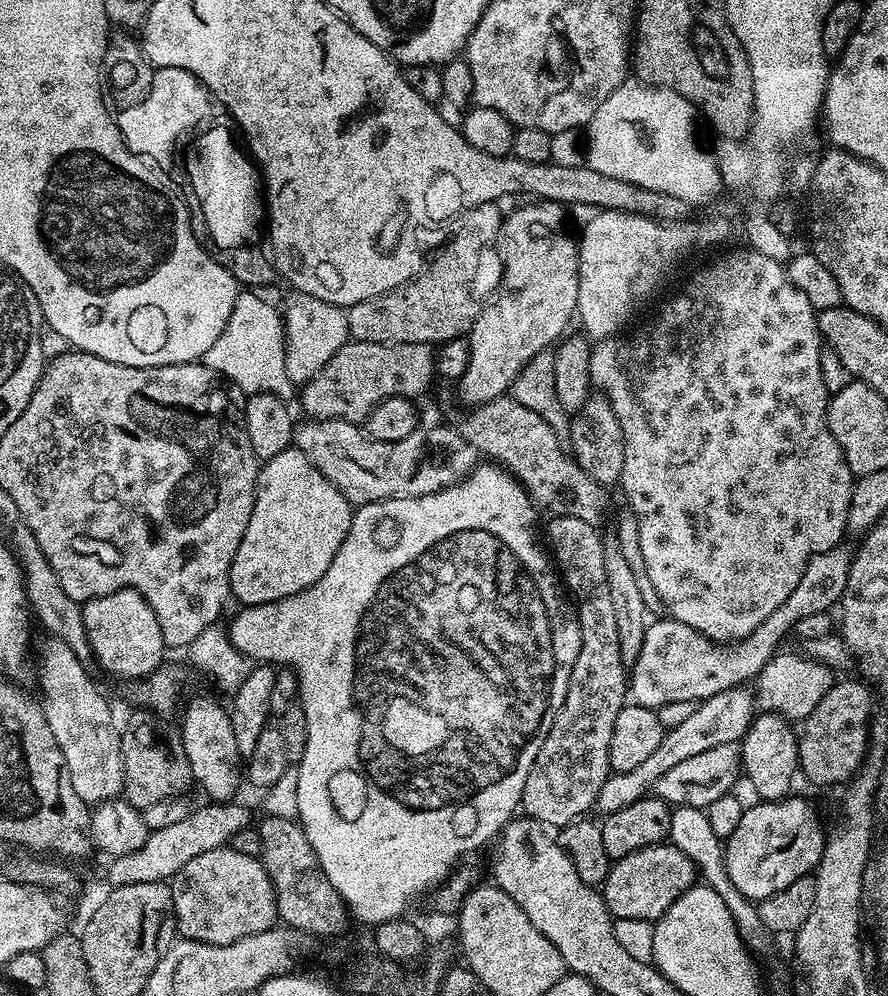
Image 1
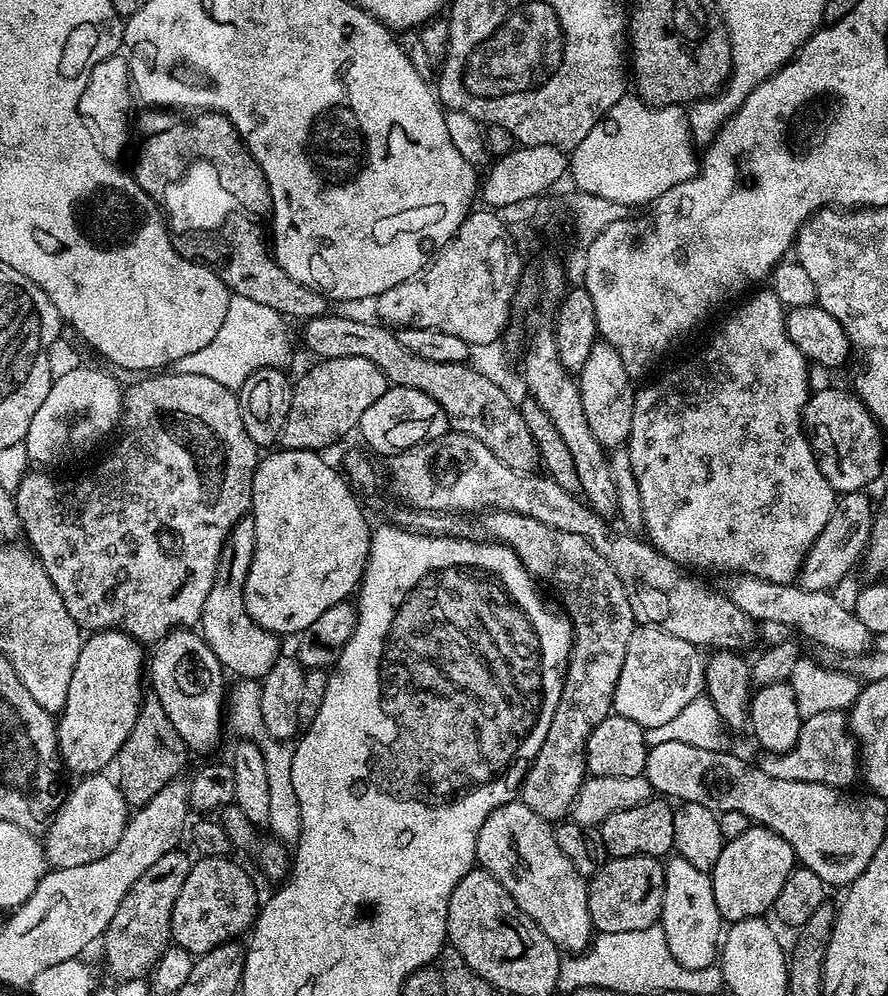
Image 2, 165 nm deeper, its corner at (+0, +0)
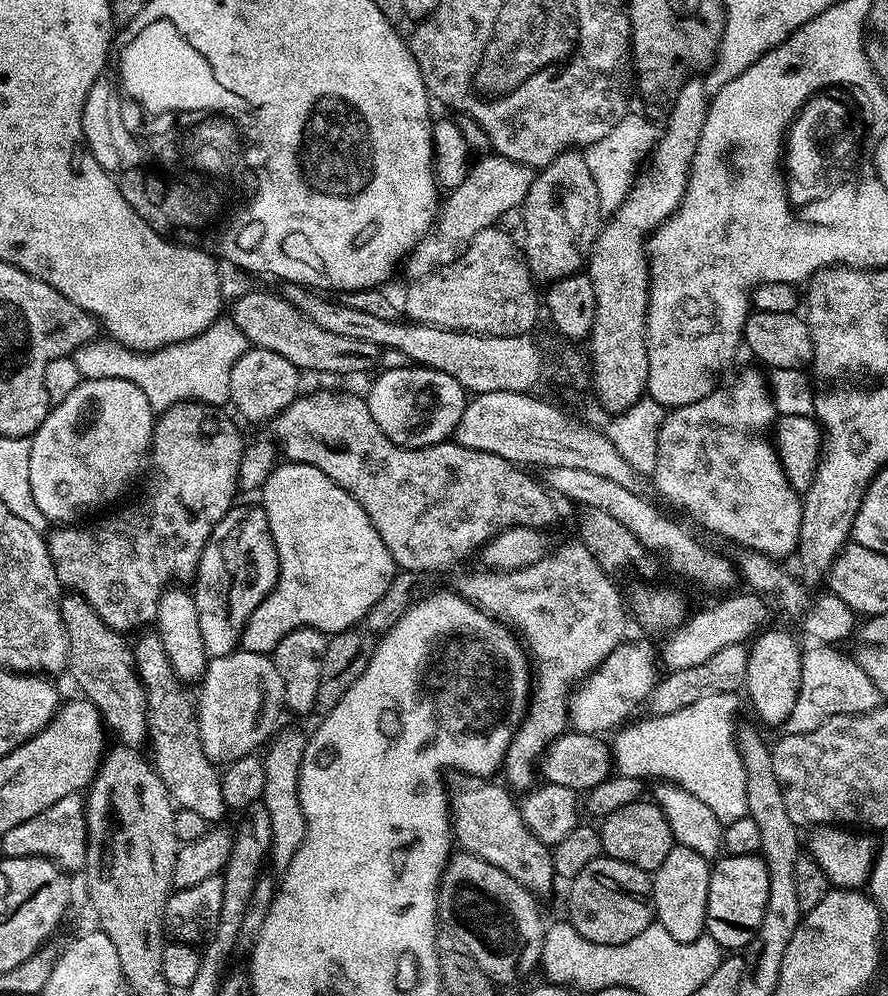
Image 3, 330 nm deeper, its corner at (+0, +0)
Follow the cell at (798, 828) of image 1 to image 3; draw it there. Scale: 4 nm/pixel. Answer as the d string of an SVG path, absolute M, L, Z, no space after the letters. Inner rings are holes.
M724 854L715 863L711 865L710 890L704 919L707 935L712 936L721 949L747 949L762 922L762 914L766 914L766 898L769 890L768 871L759 855Z

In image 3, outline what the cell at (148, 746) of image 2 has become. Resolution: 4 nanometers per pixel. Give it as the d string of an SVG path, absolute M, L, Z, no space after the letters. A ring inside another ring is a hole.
M64 594L60 597L60 613L62 622L66 630L68 639L68 667L67 675L72 675L72 680L81 688L85 699L91 701L107 727L116 731L116 736L121 745L126 748L135 748L137 750L145 747L148 740L148 695L144 689L144 682L136 672L136 658L134 648L131 643L127 644L125 637L114 631L86 602L86 598L75 594Z

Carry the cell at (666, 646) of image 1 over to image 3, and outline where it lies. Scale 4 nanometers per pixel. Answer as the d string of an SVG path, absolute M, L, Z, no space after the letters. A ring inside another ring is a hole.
M619 644L573 691L570 697L571 727L577 732L605 734L623 725L631 717L628 715L652 695L658 683L656 668L658 656L653 649L651 652L644 644Z

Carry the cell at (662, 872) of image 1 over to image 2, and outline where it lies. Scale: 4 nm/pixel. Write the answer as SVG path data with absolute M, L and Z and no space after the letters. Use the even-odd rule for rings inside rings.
M617 856L604 861L603 866L588 880L588 909L593 929L597 933L646 930L660 919L664 901L664 864L654 856Z

